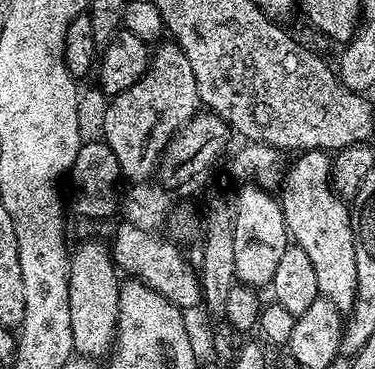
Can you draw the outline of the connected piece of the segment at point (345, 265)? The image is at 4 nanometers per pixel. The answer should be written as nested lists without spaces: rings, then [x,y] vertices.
[[[306,150],[298,153],[297,158],[289,166],[285,174],[285,183],[281,186],[279,201],[283,208],[283,220],[289,229],[289,237],[311,259],[311,265],[315,268],[315,281],[319,284],[319,295],[331,300],[335,308],[342,312],[353,309],[357,299],[357,273],[355,272],[355,240],[353,239],[353,219],[350,207],[346,199],[340,198],[334,192],[329,180],[329,168],[331,158],[323,150]]]

